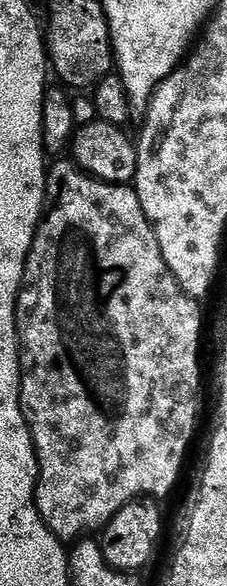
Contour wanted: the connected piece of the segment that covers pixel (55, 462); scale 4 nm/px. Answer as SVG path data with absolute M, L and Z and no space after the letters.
M71 160L51 163L48 186L44 189L44 213L36 226L36 235L24 265L24 281L16 299L16 324L20 335L20 401L26 407L26 417L40 461L40 481L36 484L36 507L44 523L61 543L72 544L87 539L118 516L126 503L141 496L153 500L164 497L176 486L192 437L196 434L196 421L200 418L200 337L204 334L204 318L200 315L201 303L192 298L178 284L174 272L162 256L158 236L152 222L142 208L142 200L131 185L117 182L100 182L87 174Z

